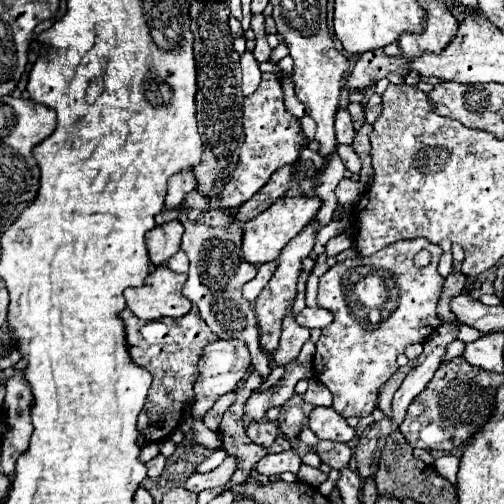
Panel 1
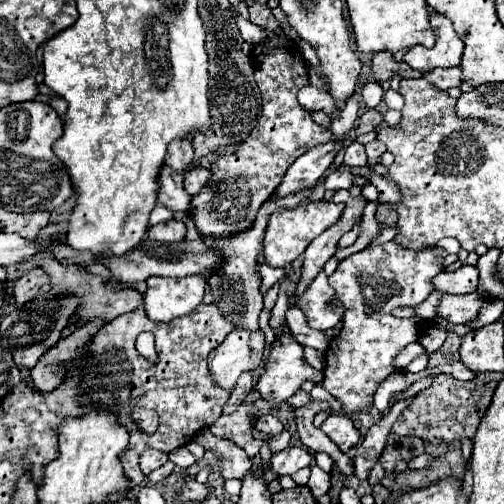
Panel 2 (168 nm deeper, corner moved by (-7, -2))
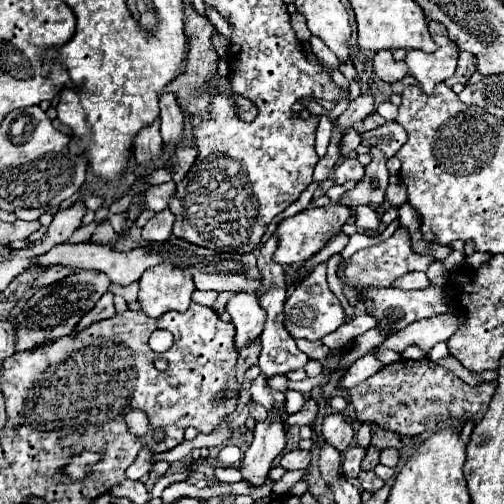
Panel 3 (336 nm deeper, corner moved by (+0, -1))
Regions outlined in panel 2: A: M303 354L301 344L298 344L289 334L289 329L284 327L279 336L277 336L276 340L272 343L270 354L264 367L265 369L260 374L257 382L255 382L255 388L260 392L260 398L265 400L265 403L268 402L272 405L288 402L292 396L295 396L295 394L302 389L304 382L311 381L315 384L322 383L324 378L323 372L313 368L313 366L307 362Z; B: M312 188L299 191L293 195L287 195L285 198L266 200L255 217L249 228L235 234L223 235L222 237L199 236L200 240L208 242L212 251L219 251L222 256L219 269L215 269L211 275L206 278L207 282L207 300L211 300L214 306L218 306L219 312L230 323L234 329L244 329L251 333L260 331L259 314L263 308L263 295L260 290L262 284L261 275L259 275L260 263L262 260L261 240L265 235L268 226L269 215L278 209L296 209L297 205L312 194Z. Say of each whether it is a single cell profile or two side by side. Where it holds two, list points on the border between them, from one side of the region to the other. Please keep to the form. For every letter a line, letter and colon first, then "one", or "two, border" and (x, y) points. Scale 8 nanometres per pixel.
A: one
B: one

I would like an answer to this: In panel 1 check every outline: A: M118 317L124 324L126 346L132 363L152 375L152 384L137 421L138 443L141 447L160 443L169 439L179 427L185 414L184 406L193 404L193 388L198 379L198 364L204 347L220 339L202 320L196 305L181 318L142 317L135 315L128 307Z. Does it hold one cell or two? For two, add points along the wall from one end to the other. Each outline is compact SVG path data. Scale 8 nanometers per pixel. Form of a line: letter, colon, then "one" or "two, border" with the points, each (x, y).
A: one

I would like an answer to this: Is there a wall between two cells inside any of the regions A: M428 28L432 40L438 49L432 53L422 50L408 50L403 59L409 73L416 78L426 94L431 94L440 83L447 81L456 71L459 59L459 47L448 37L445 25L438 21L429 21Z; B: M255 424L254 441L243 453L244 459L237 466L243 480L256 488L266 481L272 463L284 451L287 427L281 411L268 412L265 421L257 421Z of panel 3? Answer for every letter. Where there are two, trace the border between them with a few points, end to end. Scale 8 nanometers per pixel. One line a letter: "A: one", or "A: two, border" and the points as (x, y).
A: one
B: one

